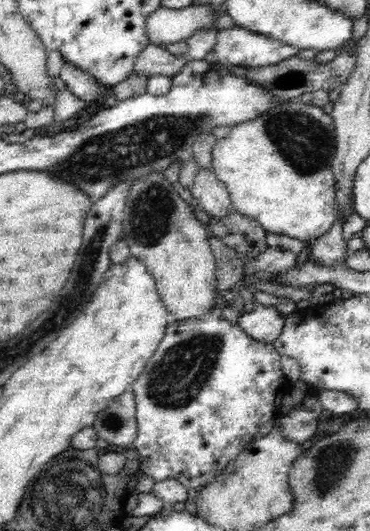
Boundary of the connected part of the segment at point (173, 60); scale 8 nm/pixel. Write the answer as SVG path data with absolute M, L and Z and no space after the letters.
M150 45L140 52L139 60L133 72L144 76L168 76L178 74L186 64L190 62L188 54L184 57L176 57L161 46Z

